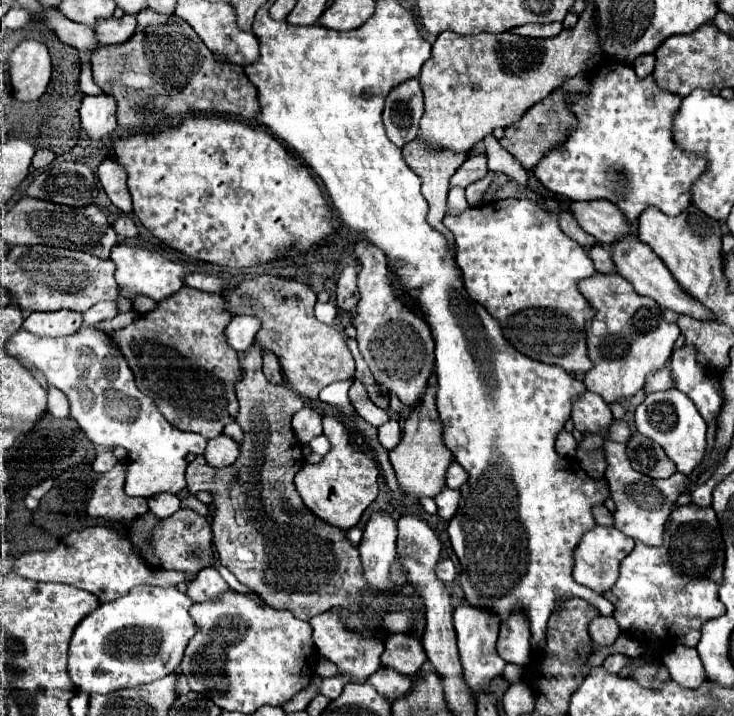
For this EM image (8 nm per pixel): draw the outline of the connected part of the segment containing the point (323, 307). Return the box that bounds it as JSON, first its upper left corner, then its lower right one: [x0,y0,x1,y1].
[315,303,337,323]

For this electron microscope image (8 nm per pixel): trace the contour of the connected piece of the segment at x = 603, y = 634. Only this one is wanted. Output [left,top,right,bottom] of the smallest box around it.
[589,615,621,647]

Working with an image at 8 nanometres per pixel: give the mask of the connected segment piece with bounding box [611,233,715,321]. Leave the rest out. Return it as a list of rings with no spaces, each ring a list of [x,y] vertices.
[[[635,233],[627,235],[625,239],[619,239],[617,243],[613,243],[611,247],[611,255],[613,255],[613,261],[615,261],[615,267],[617,267],[617,273],[623,275],[639,295],[645,295],[645,297],[651,297],[655,299],[663,309],[669,309],[669,311],[675,311],[675,313],[681,313],[681,315],[689,315],[689,317],[695,317],[699,321],[707,321],[707,319],[715,319],[715,313],[709,311],[705,305],[697,303],[697,299],[693,295],[689,295],[677,281],[675,277],[671,275],[671,271],[665,267],[665,263],[645,245],[637,239]]]

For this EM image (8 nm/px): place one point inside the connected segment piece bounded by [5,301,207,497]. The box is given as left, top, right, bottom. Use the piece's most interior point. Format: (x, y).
(86, 366)

